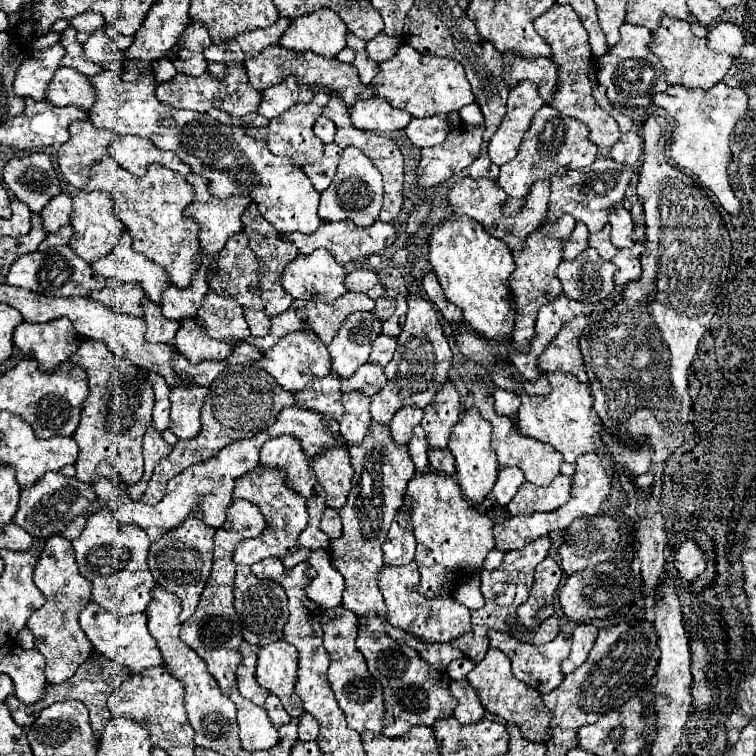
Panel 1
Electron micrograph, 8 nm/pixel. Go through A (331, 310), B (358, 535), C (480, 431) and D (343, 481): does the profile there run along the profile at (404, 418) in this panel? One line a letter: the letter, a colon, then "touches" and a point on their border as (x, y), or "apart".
A: apart
B: touches (394, 439)
C: apart
D: apart

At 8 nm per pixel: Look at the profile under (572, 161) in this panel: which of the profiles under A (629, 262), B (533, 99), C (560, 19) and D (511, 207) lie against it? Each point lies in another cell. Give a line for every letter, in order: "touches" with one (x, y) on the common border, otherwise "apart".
A: apart
B: touches (523, 135)
C: touches (575, 119)
D: touches (516, 197)

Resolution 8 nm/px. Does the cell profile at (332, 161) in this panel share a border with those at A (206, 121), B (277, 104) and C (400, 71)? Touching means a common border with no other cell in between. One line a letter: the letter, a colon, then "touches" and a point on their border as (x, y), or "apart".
A: touches (311, 181)
B: apart
C: apart

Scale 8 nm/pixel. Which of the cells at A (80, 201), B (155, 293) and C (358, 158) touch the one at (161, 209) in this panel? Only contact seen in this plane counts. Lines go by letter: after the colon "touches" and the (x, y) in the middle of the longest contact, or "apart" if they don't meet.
A: touches (111, 203)
B: touches (148, 258)
C: apart

